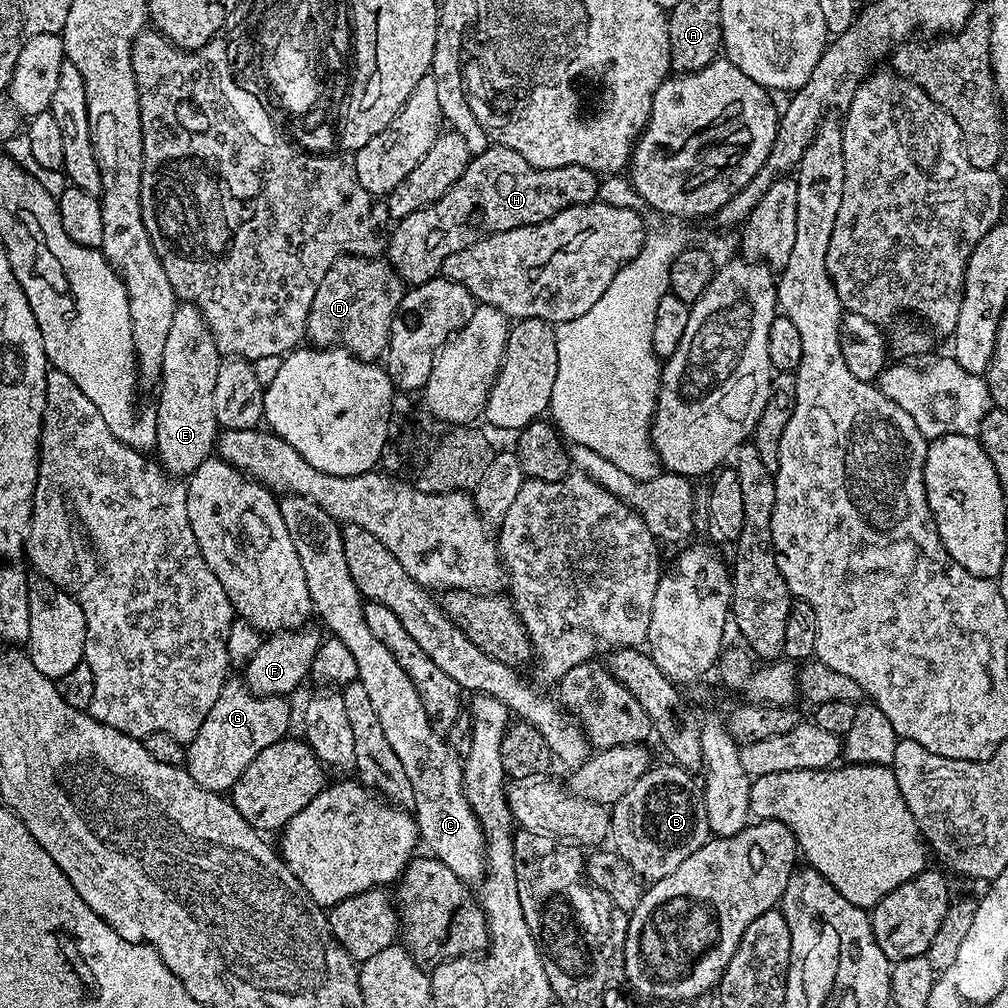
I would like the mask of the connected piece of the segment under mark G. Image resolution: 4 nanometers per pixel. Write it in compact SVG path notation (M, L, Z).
M229 679L218 694L218 702L210 706L206 722L198 726L198 734L186 746L186 767L190 778L211 792L231 793L242 778L242 770L254 762L254 758L266 746L285 739L289 735L288 723L292 720L292 708L283 696L258 696L248 689L243 679Z

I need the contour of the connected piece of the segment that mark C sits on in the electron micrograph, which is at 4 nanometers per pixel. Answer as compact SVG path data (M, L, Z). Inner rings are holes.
M284 494L279 497L279 502L286 530L290 530L298 562L302 562L302 571L306 574L306 590L310 590L313 613L317 617L320 615L321 622L329 628L327 631L345 643L353 655L358 666L356 680L366 689L378 714L382 734L386 734L386 742L390 742L394 754L398 754L398 762L402 762L406 778L410 778L411 807L423 847L428 847L425 849L431 855L450 866L460 880L483 881L486 875L484 832L470 802L466 802L461 757L432 727L426 706L422 706L422 698L410 674L398 666L398 658L386 650L384 643L370 634L364 617L365 601L354 586L354 578L350 578L350 569L346 566L341 525L326 514L318 502L310 502L310 498Z

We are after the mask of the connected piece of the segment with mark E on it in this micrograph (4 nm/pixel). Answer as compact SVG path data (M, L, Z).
M177 303L176 309L172 314L170 322L170 334L166 337L166 346L162 346L162 374L160 375L160 383L158 391L160 397L156 400L156 412L154 411L154 419L156 422L156 447L154 449L155 459L158 461L161 468L173 478L187 478L191 476L194 470L198 470L198 466L206 459L213 455L216 441L218 439L218 425L216 415L214 414L214 382L218 382L218 366L221 362L220 351L216 348L214 338L210 334L210 330L206 326L206 322L202 318L202 314L193 304Z

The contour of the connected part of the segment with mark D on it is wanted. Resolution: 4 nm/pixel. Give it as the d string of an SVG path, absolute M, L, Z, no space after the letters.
M371 256L338 258L334 266L326 270L326 278L322 278L314 302L310 302L307 339L317 348L339 346L360 360L379 361L387 353L392 319L405 291L404 281L387 259Z

